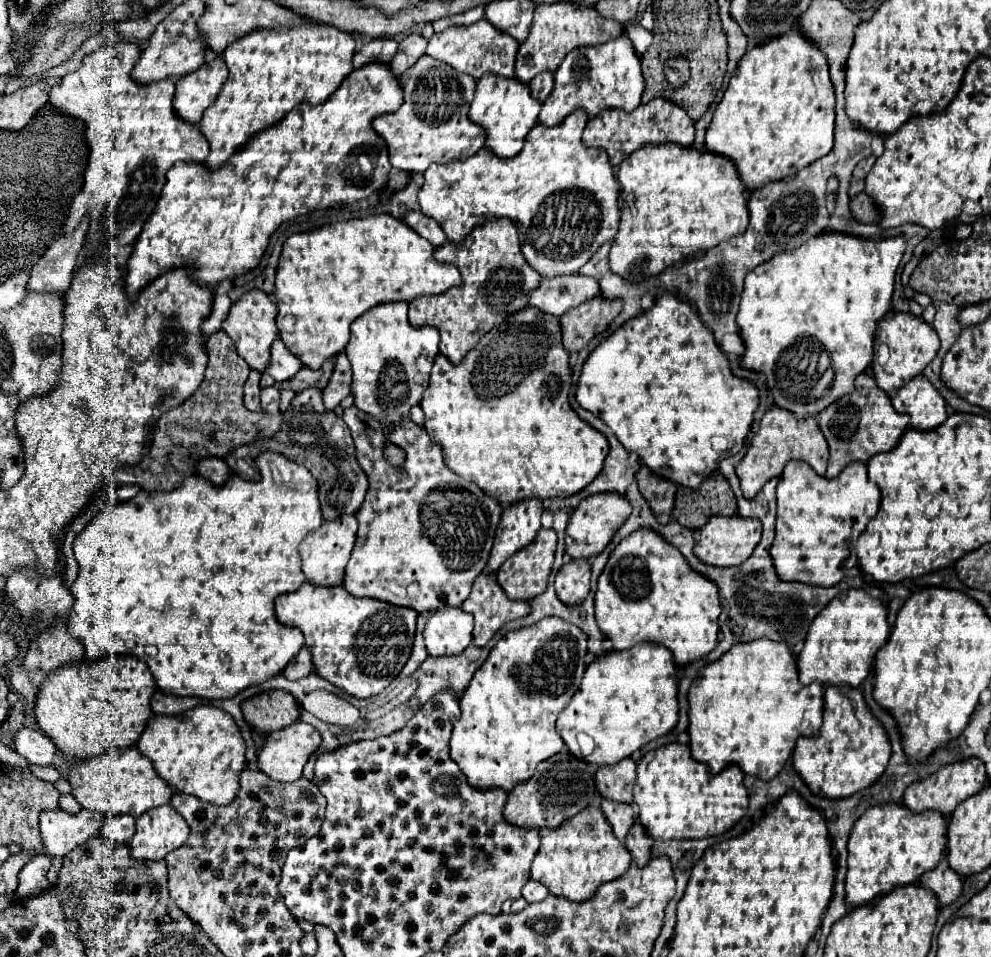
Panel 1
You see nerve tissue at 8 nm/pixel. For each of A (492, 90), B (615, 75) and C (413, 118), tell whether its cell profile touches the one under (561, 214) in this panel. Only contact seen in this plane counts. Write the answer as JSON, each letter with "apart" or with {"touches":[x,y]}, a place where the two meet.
{"A":{"touches":[518,152]},"B":{"touches":[565,117]},"C":{"touches":[453,159]}}

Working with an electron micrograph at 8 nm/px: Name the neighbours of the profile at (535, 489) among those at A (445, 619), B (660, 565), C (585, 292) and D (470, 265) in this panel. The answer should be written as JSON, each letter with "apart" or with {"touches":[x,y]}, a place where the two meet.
{"A":"apart","B":"apart","C":{"touches":[543,311]},"D":{"touches":[480,338]}}

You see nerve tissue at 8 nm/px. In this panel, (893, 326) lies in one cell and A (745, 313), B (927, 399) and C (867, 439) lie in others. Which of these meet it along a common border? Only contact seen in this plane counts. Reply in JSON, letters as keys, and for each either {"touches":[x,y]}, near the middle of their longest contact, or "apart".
{"A":{"touches":[874,340]},"B":{"touches":[906,383]},"C":{"touches":[877,384]}}

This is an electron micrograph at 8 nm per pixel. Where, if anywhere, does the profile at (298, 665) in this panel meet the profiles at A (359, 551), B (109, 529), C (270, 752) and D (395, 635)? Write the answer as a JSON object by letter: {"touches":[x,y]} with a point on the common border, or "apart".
{"A":"apart","B":{"touches":[293,658]},"C":"apart","D":{"touches":[311,655]}}

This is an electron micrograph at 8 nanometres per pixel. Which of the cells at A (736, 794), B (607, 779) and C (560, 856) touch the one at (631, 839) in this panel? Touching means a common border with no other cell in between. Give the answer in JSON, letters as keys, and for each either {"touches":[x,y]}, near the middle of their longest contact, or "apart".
{"A":{"touches":[645,829]},"B":"apart","C":{"touches":[627,850]}}

